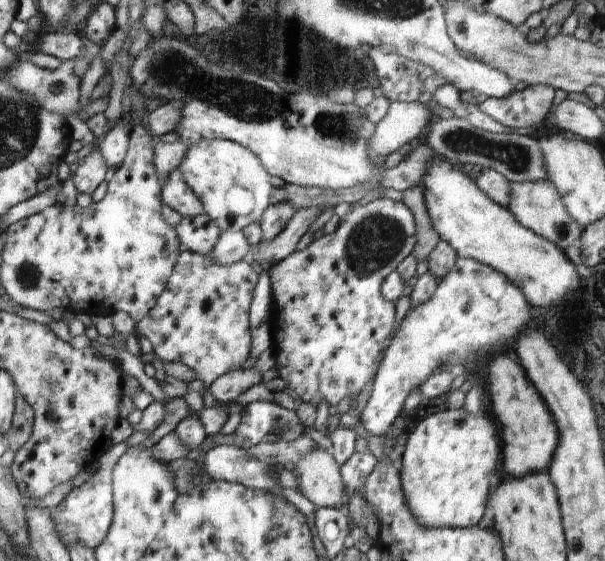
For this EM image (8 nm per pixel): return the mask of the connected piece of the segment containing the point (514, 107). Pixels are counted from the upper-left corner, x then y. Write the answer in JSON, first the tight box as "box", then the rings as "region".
{"box":[477,85,555,130],"region":[[[527,85],[522,91],[513,91],[504,99],[486,97],[477,106],[481,112],[503,124],[509,130],[535,126],[546,119],[553,106],[555,89],[552,86]]]}

